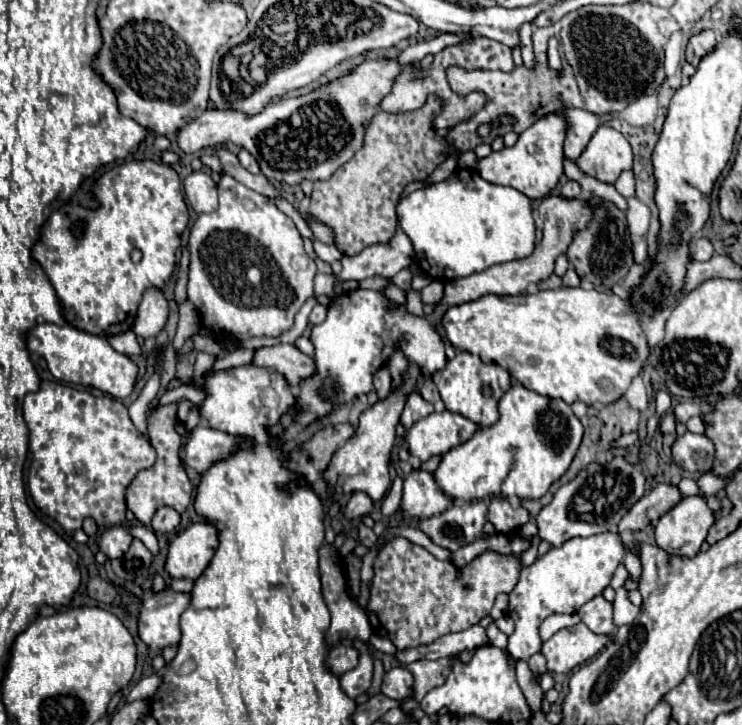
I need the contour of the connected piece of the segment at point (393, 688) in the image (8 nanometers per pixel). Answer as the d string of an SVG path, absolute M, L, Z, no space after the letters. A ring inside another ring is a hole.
M396 666L384 674L382 694L392 698L392 700L408 700L412 696L412 692L410 692L412 684L414 684L412 674L406 668Z

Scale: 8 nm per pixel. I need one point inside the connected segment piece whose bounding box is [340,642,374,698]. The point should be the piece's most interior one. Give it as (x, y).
(356, 681)

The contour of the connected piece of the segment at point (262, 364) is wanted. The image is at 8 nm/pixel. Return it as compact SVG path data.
M276 344L276 346L260 346L254 350L252 366L256 368L268 368L282 374L292 390L292 394L298 394L298 382L304 376L312 376L312 358L302 354L292 344Z

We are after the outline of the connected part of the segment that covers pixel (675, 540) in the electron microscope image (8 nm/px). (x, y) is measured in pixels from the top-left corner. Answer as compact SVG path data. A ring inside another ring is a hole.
M686 496L680 500L680 504L676 504L676 508L672 508L670 512L666 512L658 524L656 524L656 544L658 548L666 550L668 554L674 556L688 556L694 558L702 546L702 542L706 540L708 528L716 522L714 512L708 508L706 500L702 496Z

